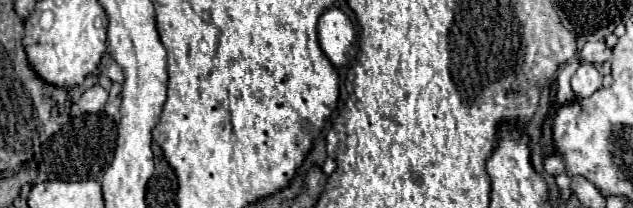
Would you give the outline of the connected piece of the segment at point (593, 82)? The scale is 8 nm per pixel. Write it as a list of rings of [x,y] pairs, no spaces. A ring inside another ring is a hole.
[[[582,62],[572,76],[572,90],[578,100],[592,96],[596,90],[600,90],[600,72],[590,62]]]

